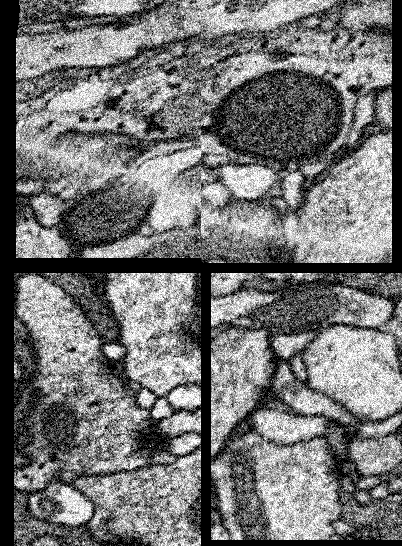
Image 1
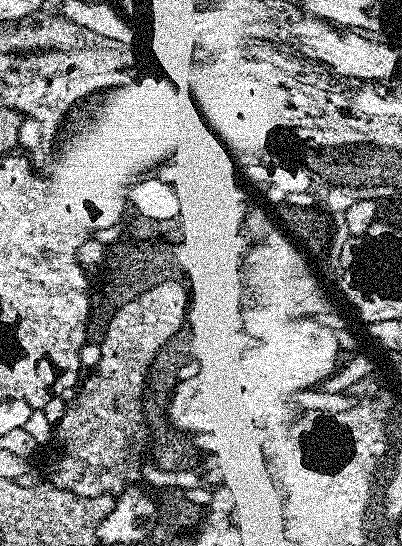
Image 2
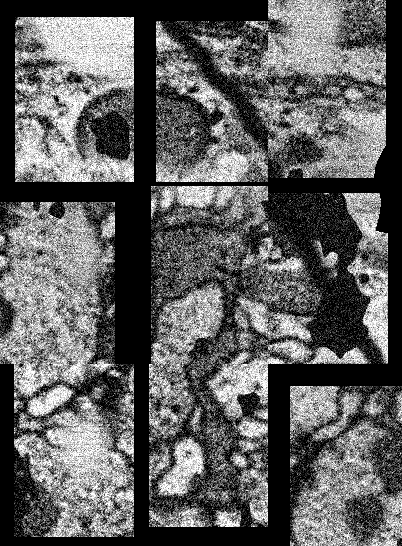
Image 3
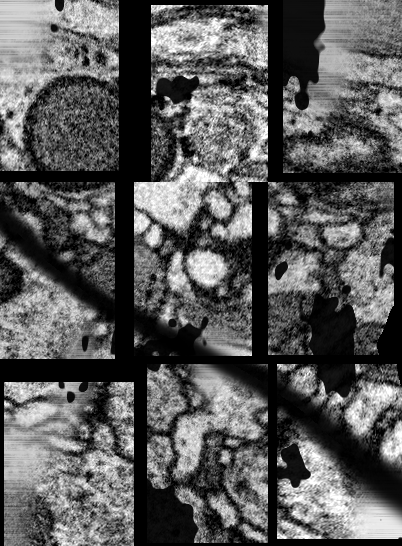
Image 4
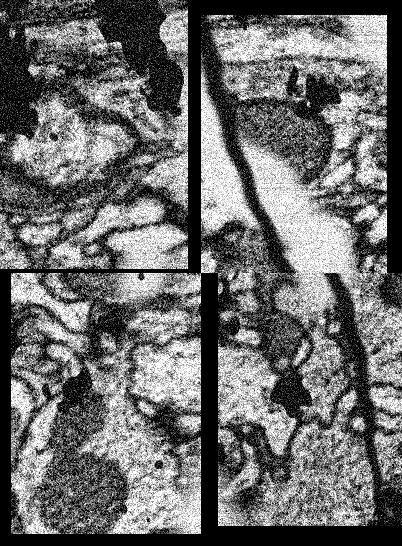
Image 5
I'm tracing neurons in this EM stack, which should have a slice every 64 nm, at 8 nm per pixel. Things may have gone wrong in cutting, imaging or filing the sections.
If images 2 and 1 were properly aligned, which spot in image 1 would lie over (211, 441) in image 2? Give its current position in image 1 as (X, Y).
(381, 431)

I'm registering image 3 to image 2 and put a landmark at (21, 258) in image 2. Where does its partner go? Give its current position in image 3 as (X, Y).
(45, 267)

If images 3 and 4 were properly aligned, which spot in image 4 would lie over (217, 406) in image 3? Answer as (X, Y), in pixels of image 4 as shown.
(214, 407)

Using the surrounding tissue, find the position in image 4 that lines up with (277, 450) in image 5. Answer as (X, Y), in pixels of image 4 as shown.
(190, 462)

